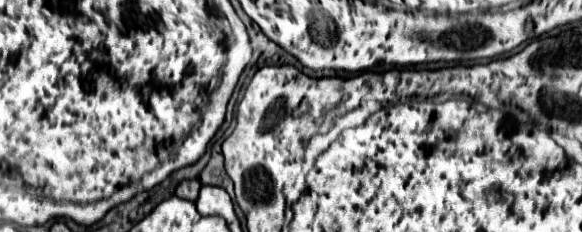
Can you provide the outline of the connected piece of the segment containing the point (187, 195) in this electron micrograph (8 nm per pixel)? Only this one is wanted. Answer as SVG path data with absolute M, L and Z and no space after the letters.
M184 180L176 186L176 196L178 198L184 198L184 200L190 200L190 202L196 202L198 198L198 190L200 190L200 182L198 180Z

